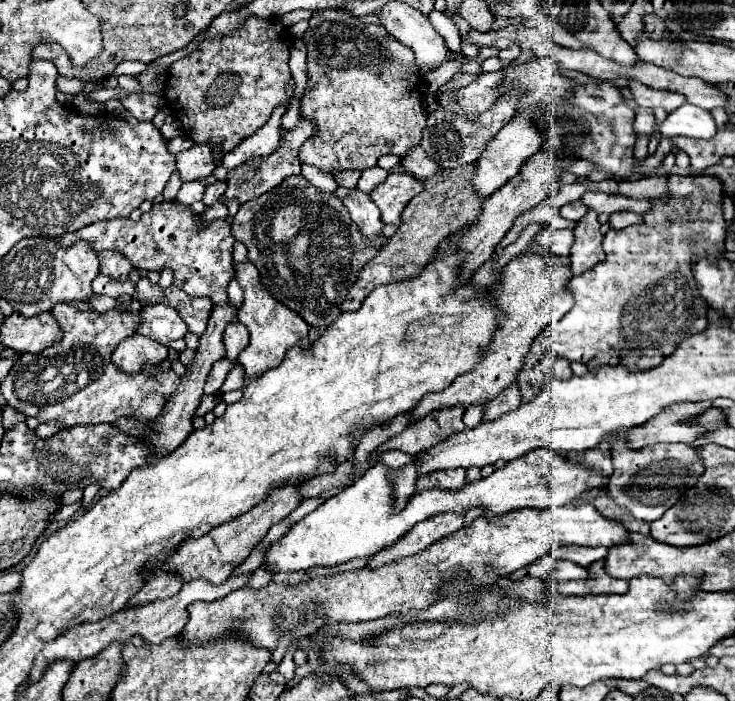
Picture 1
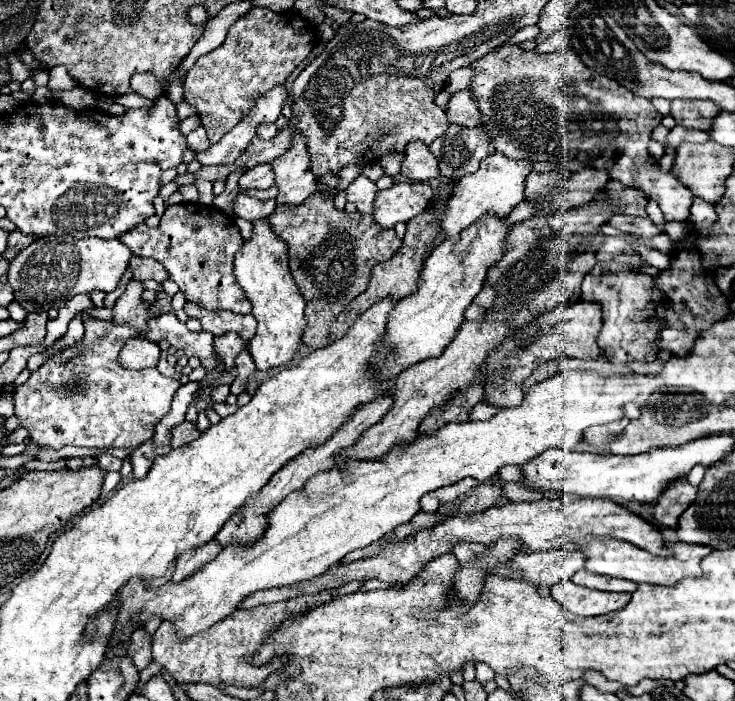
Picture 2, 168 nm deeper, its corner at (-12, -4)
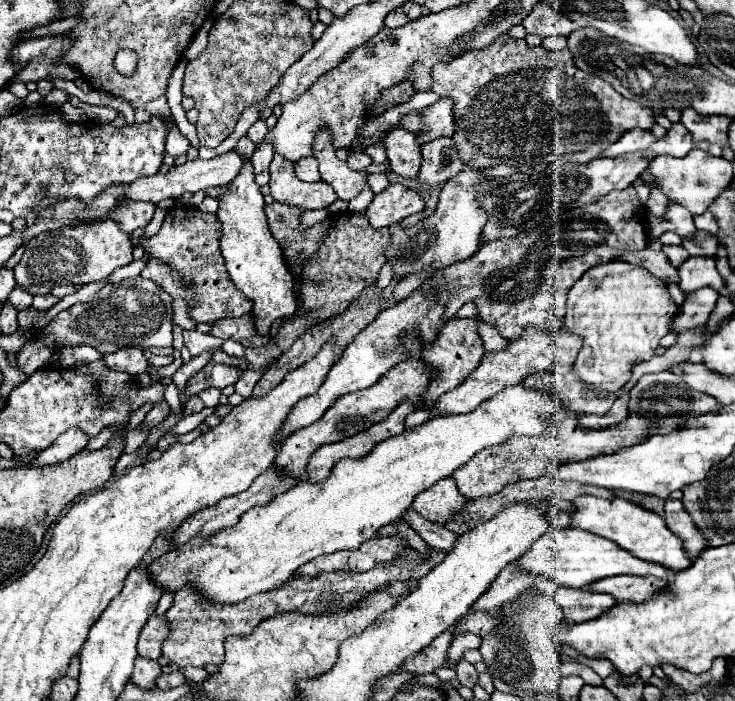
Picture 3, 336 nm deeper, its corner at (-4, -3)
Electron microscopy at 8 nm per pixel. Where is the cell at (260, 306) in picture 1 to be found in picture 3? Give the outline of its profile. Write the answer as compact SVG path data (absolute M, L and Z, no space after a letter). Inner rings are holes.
M246 159L238 177L226 187L222 195L218 195L218 211L216 217L220 221L222 237L220 247L226 259L228 273L236 287L254 301L252 315L256 317L256 329L262 335L270 333L270 325L278 317L286 317L296 313L298 301L294 295L294 277L290 275L280 243L272 237L266 215L264 215L264 197L260 187L254 183L252 163Z

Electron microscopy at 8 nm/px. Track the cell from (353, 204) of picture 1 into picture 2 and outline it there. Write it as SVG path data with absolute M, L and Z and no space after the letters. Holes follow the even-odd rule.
M358 176L348 188L346 188L346 198L348 202L352 200L358 208L360 214L374 214L374 198L376 198L376 184L368 180L366 176Z

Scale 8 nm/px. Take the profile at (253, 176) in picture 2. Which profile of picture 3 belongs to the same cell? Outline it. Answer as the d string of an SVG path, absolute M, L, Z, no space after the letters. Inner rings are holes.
M272 143L260 145L260 147L254 151L254 155L250 157L252 167L254 167L254 173L266 171L268 165L270 165L270 161L272 161L272 155L274 155L274 145L272 145Z

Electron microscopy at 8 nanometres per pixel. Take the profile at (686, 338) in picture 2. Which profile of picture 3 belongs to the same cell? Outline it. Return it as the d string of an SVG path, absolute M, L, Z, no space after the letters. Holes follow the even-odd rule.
M702 287L694 293L690 293L684 301L684 311L672 319L672 329L684 331L684 329L694 329L700 325L706 325L712 309L716 307L718 291L712 287Z

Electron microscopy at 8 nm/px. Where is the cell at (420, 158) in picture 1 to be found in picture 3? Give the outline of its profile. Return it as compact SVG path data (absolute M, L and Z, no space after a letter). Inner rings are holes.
M394 127L388 131L388 135L382 139L382 145L386 149L390 169L402 177L416 177L420 171L420 145L416 143L416 137L412 131L406 131L402 127Z

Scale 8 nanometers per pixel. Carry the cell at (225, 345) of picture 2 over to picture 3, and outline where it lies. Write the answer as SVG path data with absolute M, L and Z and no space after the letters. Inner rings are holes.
M184 331L184 347L190 351L192 357L196 357L206 349L220 349L222 339L216 339L214 335L204 335L198 331Z

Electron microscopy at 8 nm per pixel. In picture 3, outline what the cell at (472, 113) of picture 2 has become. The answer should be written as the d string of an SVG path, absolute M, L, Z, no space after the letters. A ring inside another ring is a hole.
M440 97L436 103L432 103L430 107L420 111L424 131L420 131L416 135L416 141L420 145L430 143L438 137L450 137L454 133L454 119L452 119L452 99L448 97Z

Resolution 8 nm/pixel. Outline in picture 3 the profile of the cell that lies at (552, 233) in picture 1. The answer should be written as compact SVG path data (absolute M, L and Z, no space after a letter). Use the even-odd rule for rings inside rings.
M644 249L644 251L630 251L622 255L624 261L636 263L644 269L648 269L652 275L656 275L660 281L664 283L678 283L678 269L670 263L668 255L664 255L662 251L652 251L652 249Z

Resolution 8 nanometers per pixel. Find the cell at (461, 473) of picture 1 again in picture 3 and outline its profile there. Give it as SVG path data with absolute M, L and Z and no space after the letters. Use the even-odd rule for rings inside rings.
M452 477L440 479L436 485L426 489L424 493L416 495L412 507L428 521L436 525L446 525L456 513L460 513L470 499L458 493L456 483Z

